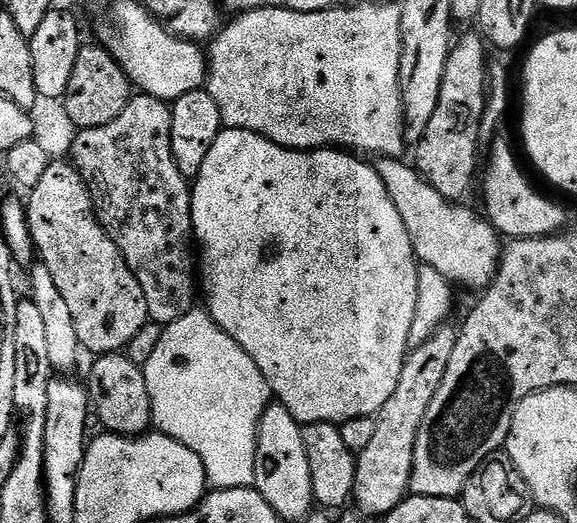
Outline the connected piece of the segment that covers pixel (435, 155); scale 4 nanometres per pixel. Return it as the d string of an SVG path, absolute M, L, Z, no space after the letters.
M474 34L463 35L460 39L458 36L452 46L449 61L445 61L445 77L441 81L441 97L437 97L437 109L425 128L425 137L413 147L415 170L437 189L437 193L441 193L441 197L452 201L466 200L471 178L474 175L476 178L481 167L479 134L489 90L489 47L482 34Z

